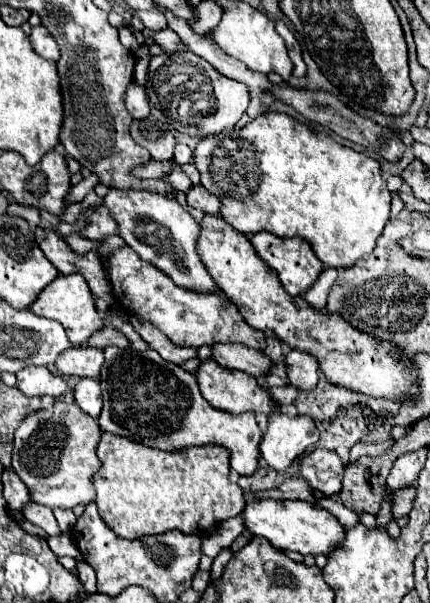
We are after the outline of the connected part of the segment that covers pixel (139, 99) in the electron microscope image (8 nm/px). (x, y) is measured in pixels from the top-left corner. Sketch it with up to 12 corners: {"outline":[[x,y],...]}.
{"outline":[[143,86],[127,90],[127,110],[135,120],[149,116],[149,100]]}

